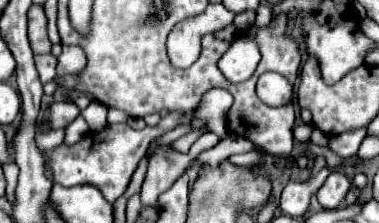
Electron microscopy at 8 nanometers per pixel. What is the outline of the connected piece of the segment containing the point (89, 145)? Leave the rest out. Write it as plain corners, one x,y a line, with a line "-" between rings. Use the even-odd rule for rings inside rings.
169,112
157,128
149,128
145,126
143,130
133,130
127,124
115,124
115,128
107,126
101,132
95,134
87,134
85,138
81,138
77,144
67,146
67,144
59,144
57,148
47,152
47,166
51,170
53,182
61,184
61,186
77,186
77,184
93,184
101,190
101,194
107,198
107,202
115,202
129,186
131,176
139,164
139,160
145,156
147,146
151,140
159,138
161,134
173,130
179,122
181,116
193,118
191,114
181,114
181,112

